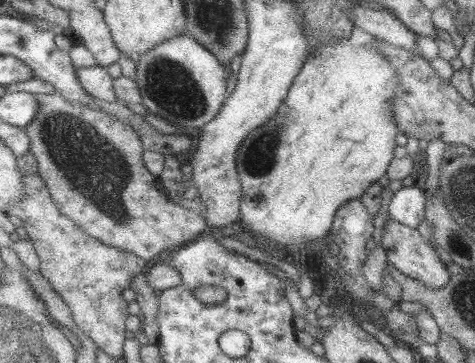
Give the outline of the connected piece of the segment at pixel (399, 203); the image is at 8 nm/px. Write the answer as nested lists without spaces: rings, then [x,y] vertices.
[[[416,185],[395,190],[387,208],[390,219],[415,229],[424,221],[426,198],[424,190]]]

